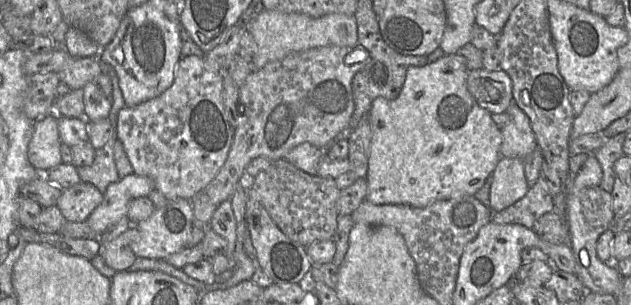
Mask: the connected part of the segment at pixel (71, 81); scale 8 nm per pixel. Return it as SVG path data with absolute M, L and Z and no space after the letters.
M70 57L63 68L56 72L60 81L70 89L82 89L99 74L104 73L96 57Z

